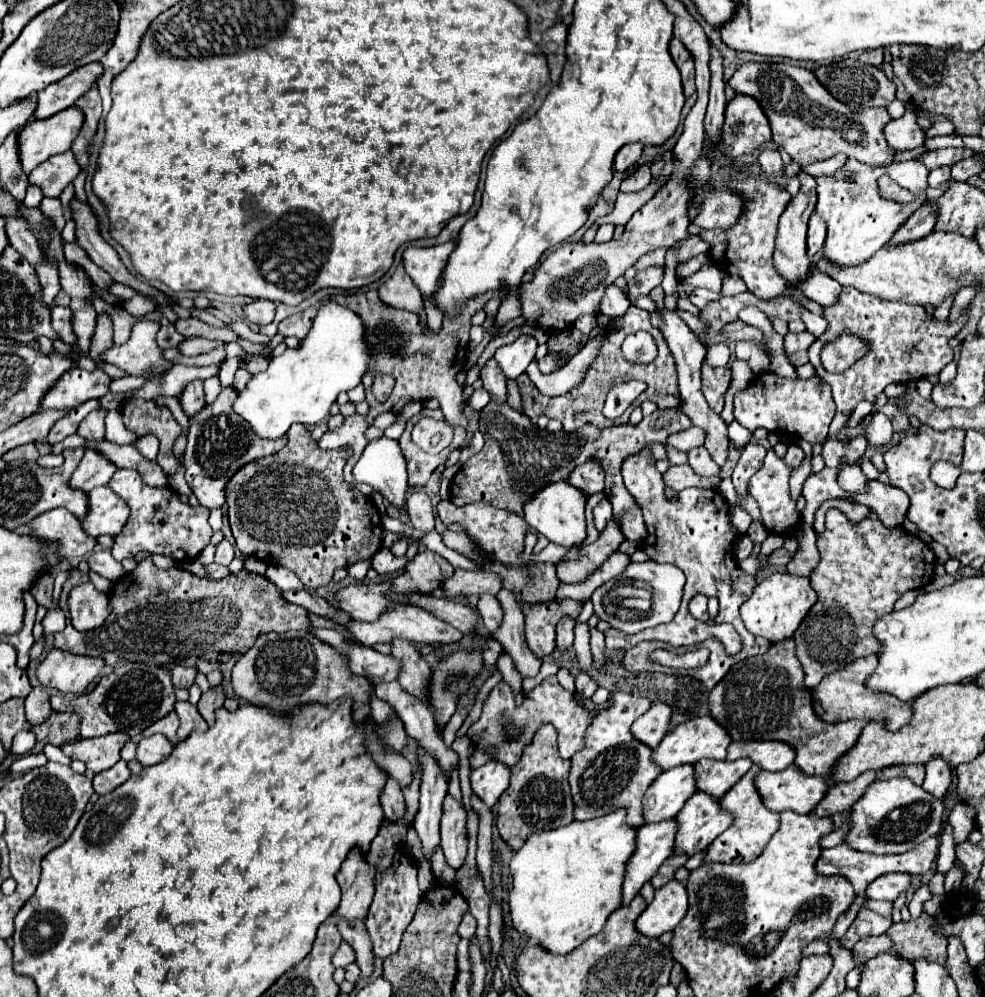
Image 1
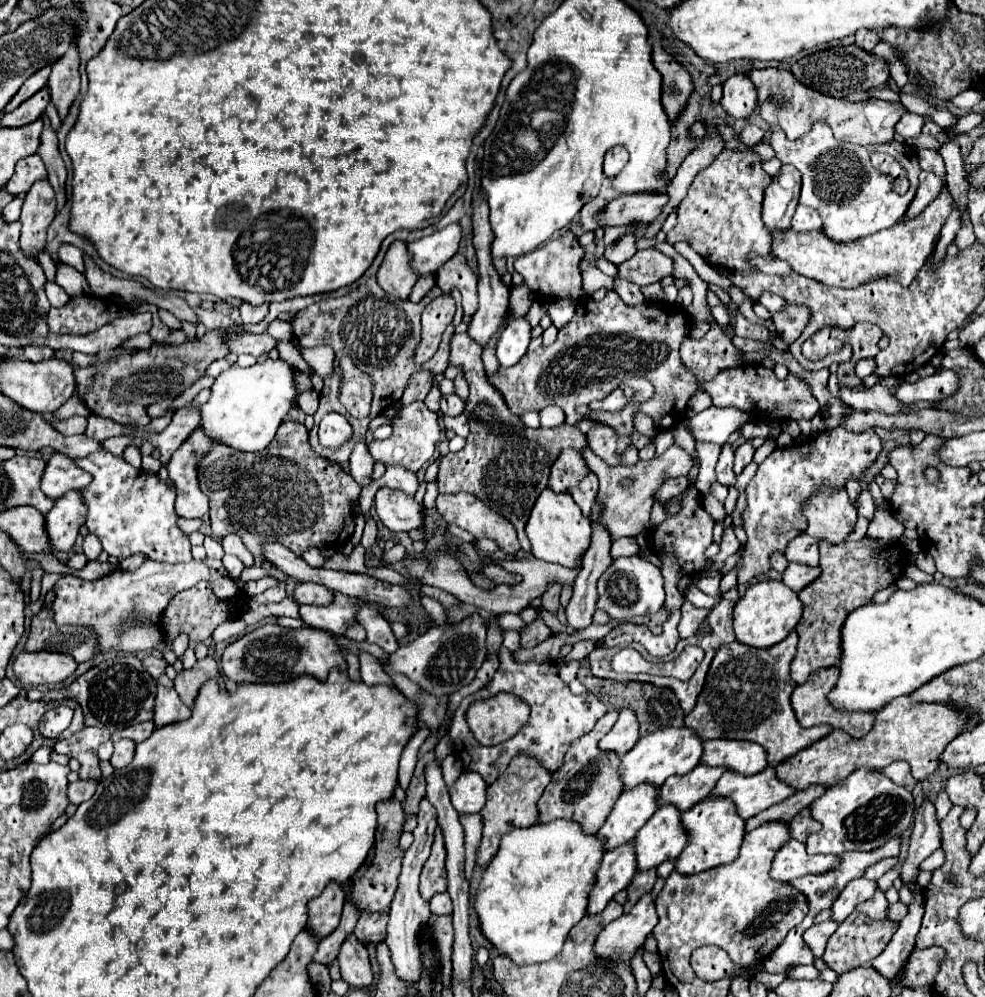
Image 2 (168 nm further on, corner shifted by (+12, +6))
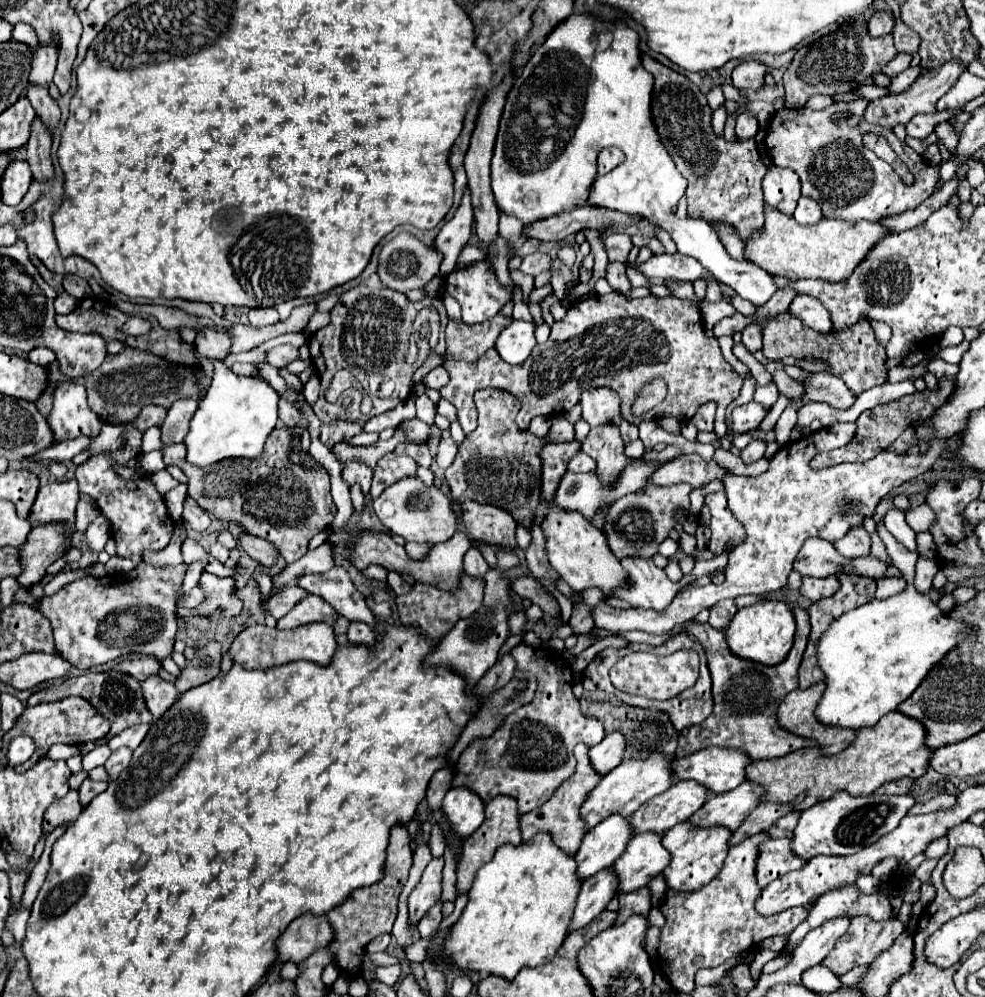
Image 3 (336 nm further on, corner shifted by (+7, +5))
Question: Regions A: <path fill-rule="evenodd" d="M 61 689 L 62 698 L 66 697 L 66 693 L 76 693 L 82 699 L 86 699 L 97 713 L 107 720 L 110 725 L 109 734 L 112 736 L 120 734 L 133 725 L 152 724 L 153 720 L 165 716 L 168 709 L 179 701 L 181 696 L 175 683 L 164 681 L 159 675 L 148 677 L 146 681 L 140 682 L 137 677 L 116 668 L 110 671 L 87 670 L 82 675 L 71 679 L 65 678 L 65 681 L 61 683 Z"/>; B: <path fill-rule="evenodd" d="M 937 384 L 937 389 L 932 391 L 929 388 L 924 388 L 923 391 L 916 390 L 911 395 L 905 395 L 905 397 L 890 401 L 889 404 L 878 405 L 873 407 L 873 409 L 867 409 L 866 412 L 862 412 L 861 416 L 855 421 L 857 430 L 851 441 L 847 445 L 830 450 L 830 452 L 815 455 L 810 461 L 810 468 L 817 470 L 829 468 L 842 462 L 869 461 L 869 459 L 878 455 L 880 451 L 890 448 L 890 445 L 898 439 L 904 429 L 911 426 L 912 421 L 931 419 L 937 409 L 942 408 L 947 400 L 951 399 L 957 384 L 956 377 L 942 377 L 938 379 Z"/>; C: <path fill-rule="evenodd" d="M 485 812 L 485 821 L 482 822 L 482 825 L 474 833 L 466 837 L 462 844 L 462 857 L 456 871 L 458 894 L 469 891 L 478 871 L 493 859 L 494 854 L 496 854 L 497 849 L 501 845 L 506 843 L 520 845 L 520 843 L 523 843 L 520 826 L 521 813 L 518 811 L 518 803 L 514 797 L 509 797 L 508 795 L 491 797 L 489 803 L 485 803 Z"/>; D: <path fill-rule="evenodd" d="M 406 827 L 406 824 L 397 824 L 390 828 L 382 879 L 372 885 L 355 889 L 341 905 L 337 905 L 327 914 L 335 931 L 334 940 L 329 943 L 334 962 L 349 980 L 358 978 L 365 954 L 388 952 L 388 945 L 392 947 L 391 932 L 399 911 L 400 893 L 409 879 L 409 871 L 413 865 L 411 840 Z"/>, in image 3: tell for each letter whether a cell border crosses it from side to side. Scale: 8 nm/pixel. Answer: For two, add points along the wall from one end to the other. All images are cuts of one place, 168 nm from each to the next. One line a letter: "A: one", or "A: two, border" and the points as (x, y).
A: two, border (141, 682), (145, 706), (155, 719)
B: one
C: one
D: two, border (390, 934), (385, 933), (376, 936), (364, 948), (365, 953)

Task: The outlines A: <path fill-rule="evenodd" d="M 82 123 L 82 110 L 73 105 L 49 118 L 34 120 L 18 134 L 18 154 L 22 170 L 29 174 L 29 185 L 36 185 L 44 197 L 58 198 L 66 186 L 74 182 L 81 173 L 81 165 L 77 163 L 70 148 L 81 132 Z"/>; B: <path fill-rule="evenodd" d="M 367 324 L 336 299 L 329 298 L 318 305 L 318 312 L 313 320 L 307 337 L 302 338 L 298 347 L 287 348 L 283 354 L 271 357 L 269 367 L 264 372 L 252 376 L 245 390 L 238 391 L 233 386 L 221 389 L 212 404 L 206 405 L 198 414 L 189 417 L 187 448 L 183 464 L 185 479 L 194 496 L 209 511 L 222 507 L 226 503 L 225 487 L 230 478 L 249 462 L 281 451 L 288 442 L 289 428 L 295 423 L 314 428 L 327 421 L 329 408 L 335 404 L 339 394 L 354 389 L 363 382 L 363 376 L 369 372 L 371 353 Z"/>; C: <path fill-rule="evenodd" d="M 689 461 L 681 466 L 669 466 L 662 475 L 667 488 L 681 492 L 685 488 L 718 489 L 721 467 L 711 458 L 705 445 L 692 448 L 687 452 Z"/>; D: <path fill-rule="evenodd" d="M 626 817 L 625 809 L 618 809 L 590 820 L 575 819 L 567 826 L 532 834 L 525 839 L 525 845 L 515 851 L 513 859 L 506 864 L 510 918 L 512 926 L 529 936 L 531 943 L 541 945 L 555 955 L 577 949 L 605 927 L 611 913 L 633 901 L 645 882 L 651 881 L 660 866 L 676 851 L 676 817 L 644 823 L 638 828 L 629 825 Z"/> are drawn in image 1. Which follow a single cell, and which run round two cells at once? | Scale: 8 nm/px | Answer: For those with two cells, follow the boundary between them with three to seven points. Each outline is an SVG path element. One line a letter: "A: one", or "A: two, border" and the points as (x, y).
A: two, border (69, 149), (61, 153), (55, 153), (37, 165), (29, 174)
B: two, border (239, 391), (233, 400), (232, 409), (249, 424), (258, 436), (275, 439), (286, 434)
C: two, border (688, 463), (698, 475), (717, 475)
D: two, border (637, 828), (635, 849), (632, 856), (626, 862), (624, 878), (621, 883), (622, 904)

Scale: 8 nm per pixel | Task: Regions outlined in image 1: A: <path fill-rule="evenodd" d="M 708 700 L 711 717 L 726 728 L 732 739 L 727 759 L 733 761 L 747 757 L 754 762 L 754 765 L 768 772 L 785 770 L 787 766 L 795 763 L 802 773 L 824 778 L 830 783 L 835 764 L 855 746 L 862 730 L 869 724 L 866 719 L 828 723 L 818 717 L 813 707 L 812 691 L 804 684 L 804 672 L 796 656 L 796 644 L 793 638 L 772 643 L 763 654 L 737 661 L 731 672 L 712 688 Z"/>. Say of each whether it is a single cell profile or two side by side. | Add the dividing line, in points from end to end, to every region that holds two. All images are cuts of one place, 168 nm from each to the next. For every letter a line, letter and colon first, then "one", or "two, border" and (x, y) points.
A: two, border (732, 741), (745, 739), (776, 739), (785, 741), (794, 750), (794, 762)

